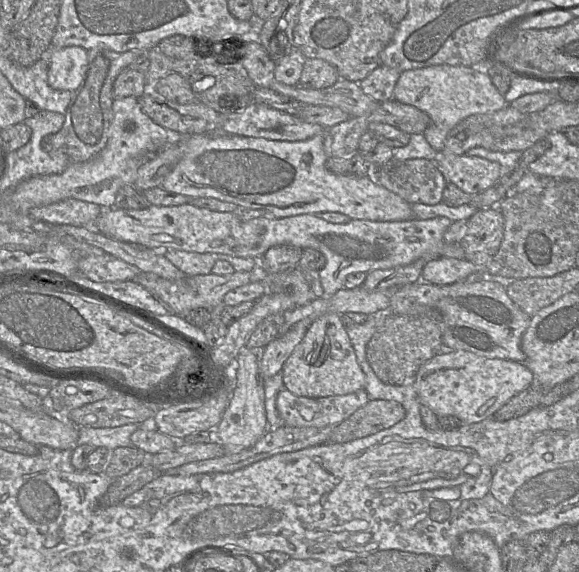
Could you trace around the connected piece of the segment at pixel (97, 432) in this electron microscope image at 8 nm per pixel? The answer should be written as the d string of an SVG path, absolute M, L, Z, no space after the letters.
M126 424L111 428L78 427L77 445L89 444L96 448L114 450L131 445L131 435L140 424Z

